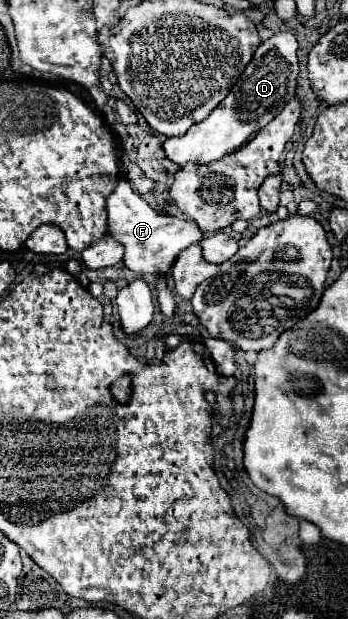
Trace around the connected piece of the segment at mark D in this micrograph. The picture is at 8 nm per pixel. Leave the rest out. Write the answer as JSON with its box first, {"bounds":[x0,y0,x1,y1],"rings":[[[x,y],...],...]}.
{"bounds":[165,32,299,166],"rings":[[[279,32],[265,40],[253,60],[247,64],[239,82],[231,88],[227,98],[199,124],[193,124],[179,138],[165,138],[165,156],[177,166],[185,164],[209,164],[225,154],[239,150],[243,144],[253,140],[259,130],[263,130],[295,96],[295,78],[299,74],[297,62],[297,38],[291,32]]]}

